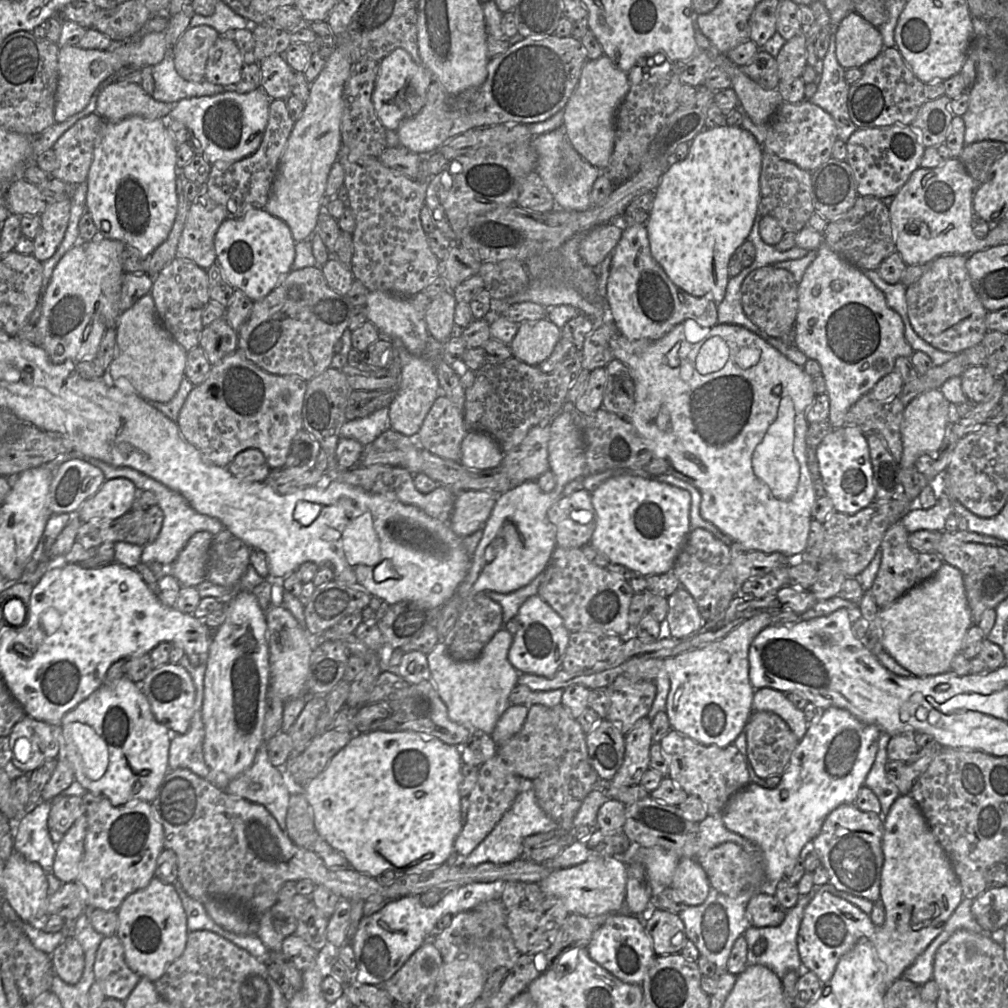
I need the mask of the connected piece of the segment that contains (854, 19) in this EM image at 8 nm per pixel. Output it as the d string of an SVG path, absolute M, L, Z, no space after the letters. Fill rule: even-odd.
M856 12L841 21L835 36L836 58L844 69L864 66L884 48L878 28Z

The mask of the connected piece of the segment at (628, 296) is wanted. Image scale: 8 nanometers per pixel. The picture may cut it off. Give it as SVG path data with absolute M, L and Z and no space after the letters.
M646 224L621 225L623 233L612 252L606 293L609 319L619 333L630 342L641 339L654 341L687 319L696 321L700 327L712 328L716 325L717 304L709 297L695 297L680 290L653 259Z

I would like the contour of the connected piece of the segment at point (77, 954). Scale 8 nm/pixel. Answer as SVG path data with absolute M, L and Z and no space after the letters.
M68 936L52 953L55 975L69 985L76 984L84 971L84 952L74 936Z

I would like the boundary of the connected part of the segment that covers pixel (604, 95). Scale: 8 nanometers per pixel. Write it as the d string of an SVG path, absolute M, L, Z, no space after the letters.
M602 55L583 66L578 84L565 105L563 130L575 150L591 165L605 171L613 153L616 115L630 89L628 73L616 67Z

